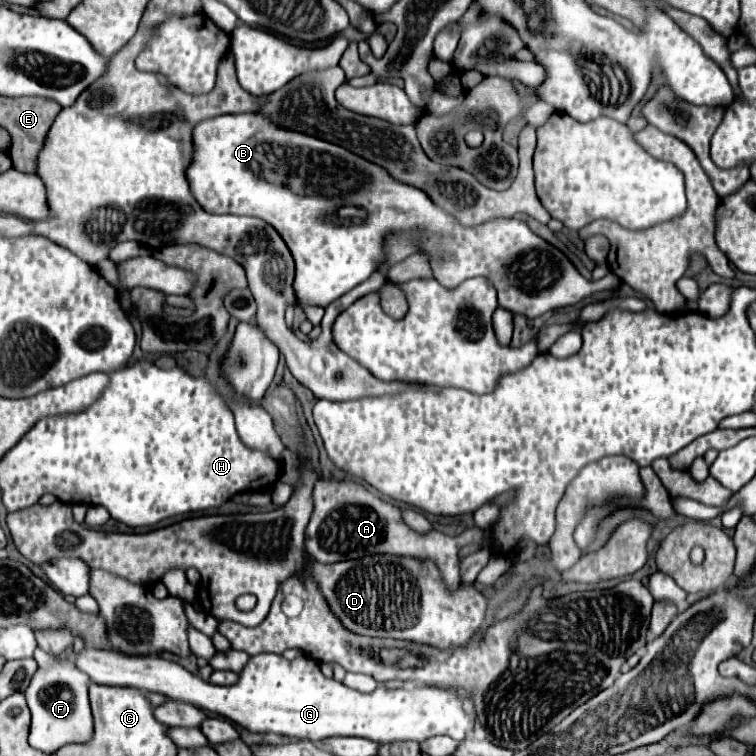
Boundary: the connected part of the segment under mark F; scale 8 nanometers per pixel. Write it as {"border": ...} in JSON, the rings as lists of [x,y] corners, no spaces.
{"border":[[[39,648],[35,650],[35,660],[39,662],[39,670],[25,692],[31,710],[29,744],[35,750],[53,754],[57,748],[69,742],[87,742],[93,734],[93,716],[87,698],[87,686],[89,686],[87,674],[77,670],[71,660],[57,662]]]}

